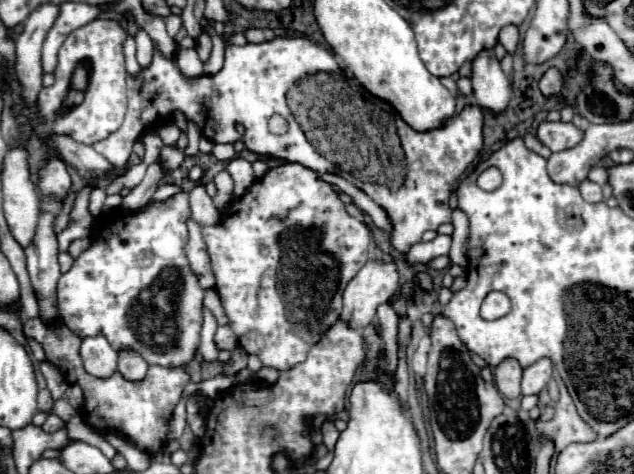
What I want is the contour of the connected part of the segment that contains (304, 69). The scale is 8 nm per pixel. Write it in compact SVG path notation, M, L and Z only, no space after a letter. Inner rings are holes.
M280 37L260 45L248 43L244 47L230 45L226 47L226 61L220 73L192 81L186 81L180 75L176 61L168 61L156 51L150 69L142 69L140 75L128 77L128 113L122 127L110 137L94 143L94 149L110 163L124 169L134 141L140 139L148 127L150 131L156 131L156 127L166 121L174 109L182 109L186 119L196 121L196 125L202 129L202 135L214 143L234 143L242 139L246 149L260 157L286 159L290 163L310 167L320 174L336 174L336 167L324 161L324 157L320 157L306 139L286 103L286 91L298 79L318 71L340 73L340 65L322 45L316 45L306 37ZM276 113L288 121L288 131L284 135L274 135L268 129L268 119ZM236 125L244 125L244 135L236 131Z

